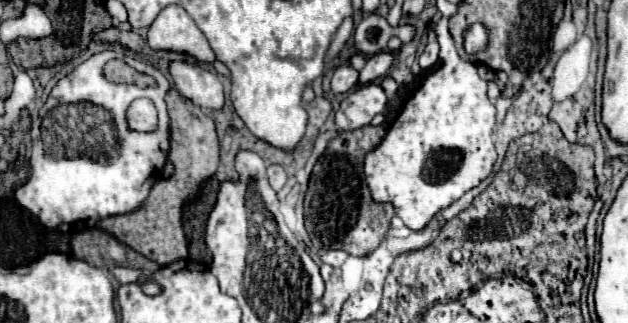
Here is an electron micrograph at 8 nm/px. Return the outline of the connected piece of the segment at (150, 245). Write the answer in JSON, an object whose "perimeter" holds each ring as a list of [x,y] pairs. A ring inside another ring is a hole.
{"perimeter":[[[174,88],[166,94],[168,114],[170,114],[170,156],[168,160],[174,164],[174,174],[170,180],[160,180],[152,188],[146,202],[140,206],[140,210],[110,216],[96,226],[108,230],[114,234],[120,242],[128,244],[136,252],[144,254],[146,258],[154,260],[160,266],[166,266],[176,260],[188,258],[186,250],[186,238],[182,232],[182,206],[188,202],[188,198],[196,192],[196,188],[210,178],[218,168],[218,136],[214,128],[214,120],[204,114],[198,106],[182,98]]]}

